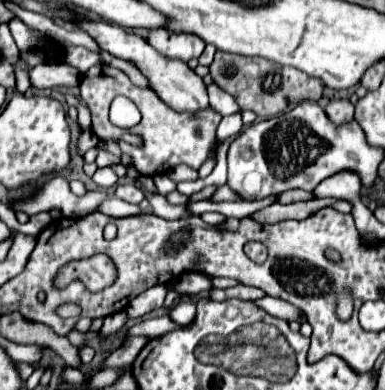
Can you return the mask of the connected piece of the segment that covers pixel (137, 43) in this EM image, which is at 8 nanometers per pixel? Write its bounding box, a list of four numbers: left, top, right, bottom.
[78,21,210,113]

